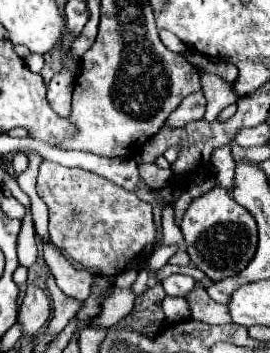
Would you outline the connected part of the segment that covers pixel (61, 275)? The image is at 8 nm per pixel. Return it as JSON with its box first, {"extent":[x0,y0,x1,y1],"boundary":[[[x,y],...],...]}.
{"extent":[45,245,93,301],"boundary":[[[45,245],[47,249],[47,265],[51,267],[59,289],[77,301],[85,301],[91,293],[91,283],[93,283],[93,273],[85,269],[75,269],[75,265],[55,247],[55,245]]]}

